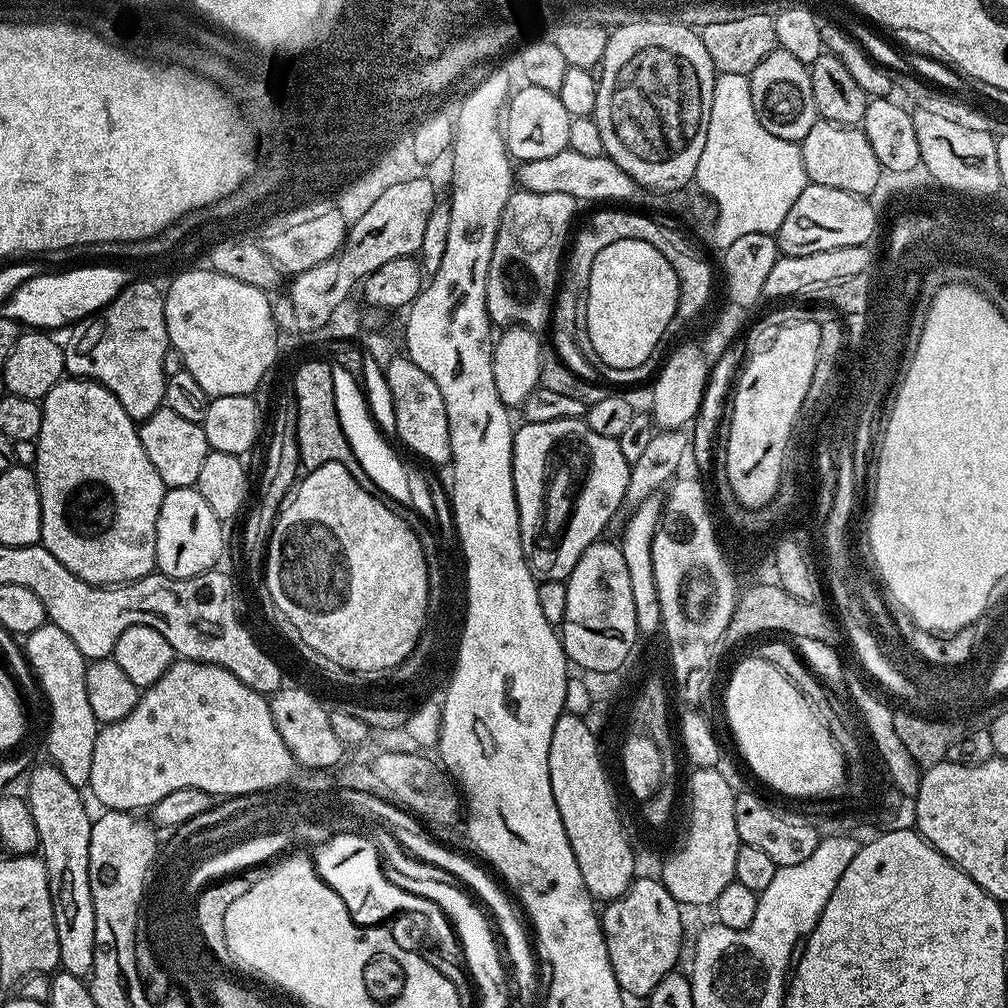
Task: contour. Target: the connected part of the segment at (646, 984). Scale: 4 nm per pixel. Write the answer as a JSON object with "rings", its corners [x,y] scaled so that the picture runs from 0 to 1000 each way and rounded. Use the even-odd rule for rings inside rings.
{"rings":[[[639,869],[628,872],[623,880],[612,893],[602,894],[594,906],[595,920],[599,922],[601,931],[601,942],[605,950],[605,958],[613,970],[613,978],[620,989],[635,988],[641,990],[666,964],[672,963],[675,952],[675,939],[679,937],[679,913],[675,910],[677,899],[661,883],[658,873]]]}

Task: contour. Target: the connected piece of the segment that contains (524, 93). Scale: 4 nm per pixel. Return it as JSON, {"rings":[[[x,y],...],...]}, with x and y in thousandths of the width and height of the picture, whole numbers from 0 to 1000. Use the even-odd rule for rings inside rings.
{"rings":[[[529,83],[516,85],[513,91],[511,88],[507,92],[502,104],[502,122],[498,127],[505,155],[512,161],[549,156],[563,146],[567,118],[553,92]]]}

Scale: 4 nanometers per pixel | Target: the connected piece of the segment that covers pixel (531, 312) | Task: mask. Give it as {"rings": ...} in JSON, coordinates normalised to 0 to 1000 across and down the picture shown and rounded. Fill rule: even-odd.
{"rings":[[[509,189],[498,208],[482,280],[484,316],[489,322],[529,327],[545,324],[571,206],[573,199],[565,192]]]}

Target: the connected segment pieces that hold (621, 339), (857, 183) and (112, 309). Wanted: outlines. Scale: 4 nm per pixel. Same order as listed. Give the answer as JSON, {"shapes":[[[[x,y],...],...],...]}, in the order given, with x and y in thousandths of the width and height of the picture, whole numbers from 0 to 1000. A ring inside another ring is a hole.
{"shapes":[[[[621,236],[613,240],[605,240],[605,244],[601,244],[593,251],[593,256],[589,256],[589,264],[585,267],[585,292],[581,296],[581,327],[585,331],[585,339],[587,340],[587,348],[590,356],[596,357],[599,365],[612,365],[618,369],[626,369],[635,367],[635,364],[642,359],[647,353],[647,348],[655,341],[655,336],[659,333],[659,328],[671,317],[671,305],[675,299],[675,281],[673,280],[673,272],[669,272],[669,264],[665,264],[665,260],[657,251],[649,244],[645,244],[645,240],[637,240],[629,236]]],[[[811,118],[810,123],[804,125],[804,133],[793,140],[793,145],[798,168],[807,183],[827,185],[827,188],[839,188],[848,194],[861,196],[871,182],[875,166],[853,125]]],[[[133,277],[118,292],[94,313],[86,313],[70,322],[67,338],[63,338],[63,368],[68,374],[80,377],[95,377],[117,399],[130,417],[141,419],[149,415],[163,401],[163,356],[169,345],[165,315],[163,314],[163,290],[147,278]]]]}

